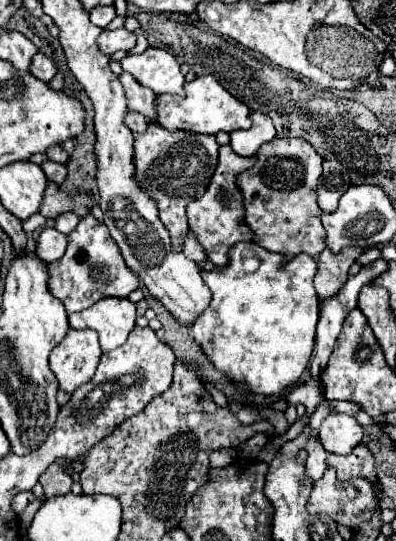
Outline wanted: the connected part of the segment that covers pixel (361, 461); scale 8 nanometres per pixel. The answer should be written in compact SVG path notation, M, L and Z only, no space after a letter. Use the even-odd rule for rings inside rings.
M358 445L354 449L352 455L348 457L340 457L340 455L332 455L328 453L328 465L332 465L338 473L338 479L354 479L354 477L364 477L368 479L372 485L376 485L376 471L374 471L374 457L370 453L370 449L366 449L364 445Z

